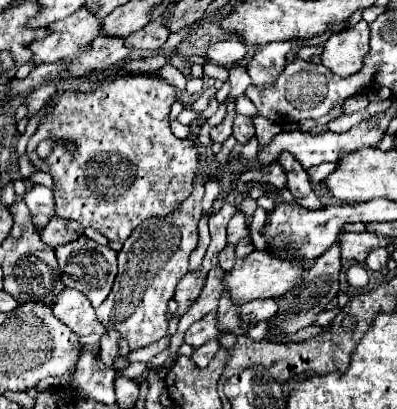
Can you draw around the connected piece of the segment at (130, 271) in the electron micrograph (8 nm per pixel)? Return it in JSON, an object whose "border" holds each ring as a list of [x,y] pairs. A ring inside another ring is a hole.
{"border":[[[194,184],[192,196],[182,204],[180,210],[160,220],[144,220],[144,224],[140,224],[140,228],[136,228],[136,232],[128,236],[128,240],[124,242],[124,248],[118,252],[118,276],[114,280],[114,288],[108,294],[108,300],[104,300],[104,304],[96,308],[96,316],[100,318],[104,328],[114,328],[116,332],[120,332],[120,336],[126,338],[126,342],[130,344],[130,350],[138,350],[142,346],[158,342],[166,334],[168,300],[174,298],[176,284],[188,272],[188,256],[198,242],[198,220],[202,216],[202,208],[200,208],[202,196],[204,196],[204,184]]]}

